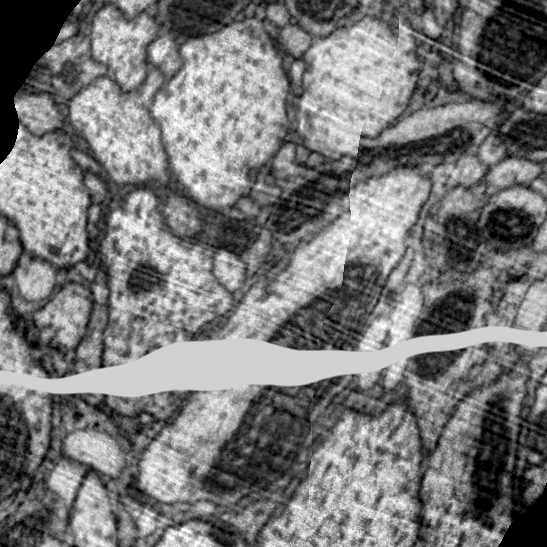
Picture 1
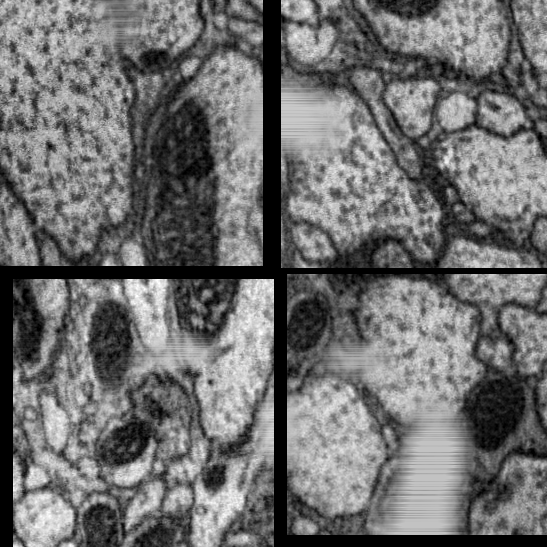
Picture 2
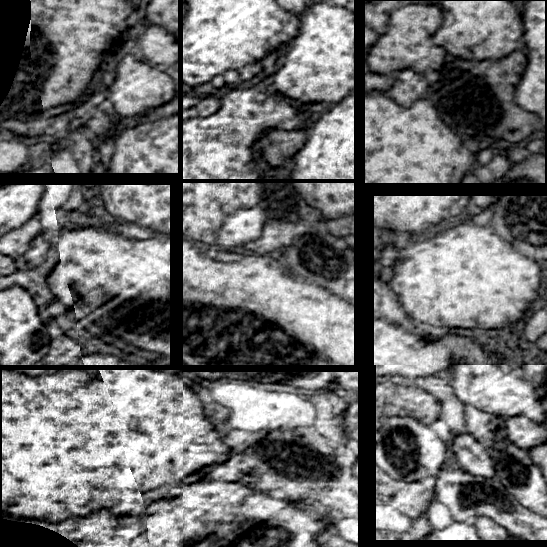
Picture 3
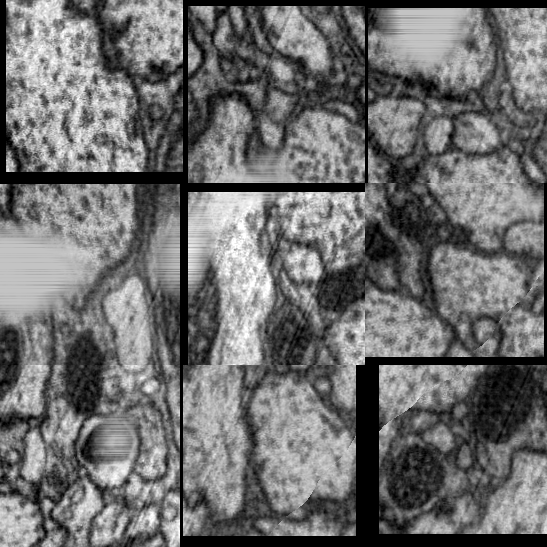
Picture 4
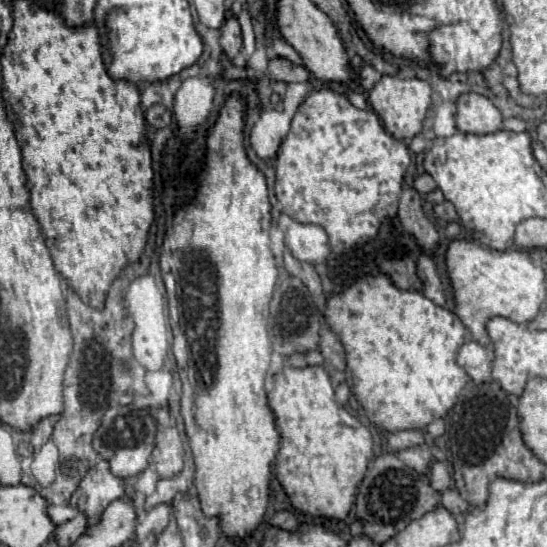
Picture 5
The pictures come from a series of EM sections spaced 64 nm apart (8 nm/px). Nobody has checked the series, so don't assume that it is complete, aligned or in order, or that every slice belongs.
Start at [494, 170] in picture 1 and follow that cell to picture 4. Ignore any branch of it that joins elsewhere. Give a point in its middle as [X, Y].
[108, 527]

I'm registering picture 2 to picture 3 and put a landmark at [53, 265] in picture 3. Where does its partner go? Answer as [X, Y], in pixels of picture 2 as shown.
[230, 58]

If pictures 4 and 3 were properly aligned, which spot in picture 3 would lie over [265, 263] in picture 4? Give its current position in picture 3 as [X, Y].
[231, 261]

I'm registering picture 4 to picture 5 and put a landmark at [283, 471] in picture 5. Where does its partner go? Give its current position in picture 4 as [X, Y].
[264, 469]

